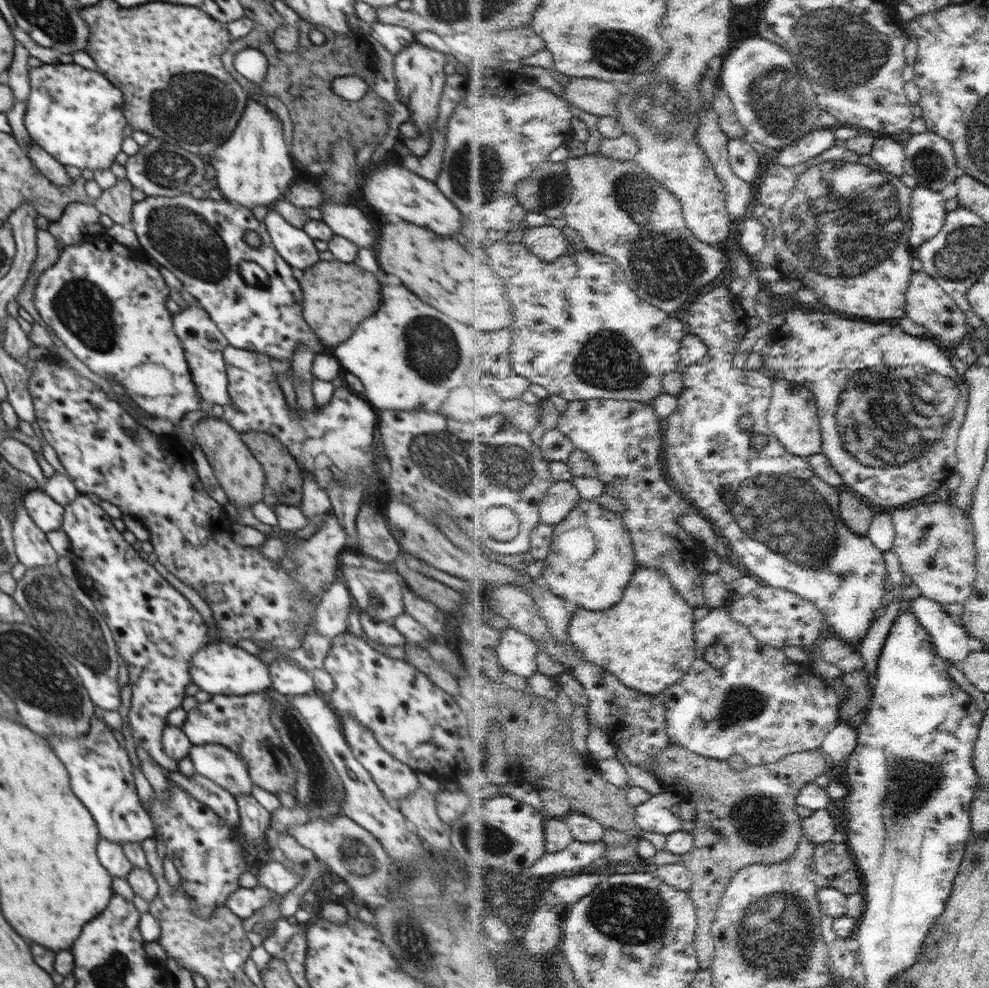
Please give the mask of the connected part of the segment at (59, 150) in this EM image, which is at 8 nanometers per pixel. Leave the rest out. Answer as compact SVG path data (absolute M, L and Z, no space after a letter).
M74 62L44 63L40 67L29 68L29 84L31 90L24 125L31 141L64 166L76 166L81 170L89 168L92 171L110 169L121 152L124 127L128 124L122 111L122 92L114 88L100 72L88 70Z

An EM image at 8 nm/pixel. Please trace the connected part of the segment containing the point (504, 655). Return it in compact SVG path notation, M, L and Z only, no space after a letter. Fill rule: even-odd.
M502 625L501 637L495 644L502 664L520 676L532 678L538 673L539 643L533 636L514 626Z

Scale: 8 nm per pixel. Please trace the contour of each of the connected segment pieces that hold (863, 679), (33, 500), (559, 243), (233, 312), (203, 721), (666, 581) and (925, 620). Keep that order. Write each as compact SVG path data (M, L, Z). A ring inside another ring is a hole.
M866 670L846 672L844 683L850 685L851 698L848 701L842 701L841 720L848 721L864 708L871 708L874 705L876 678L870 679L870 674Z
M34 488L23 497L23 500L28 516L42 532L52 532L61 528L64 506L54 502L44 490Z
M556 226L529 228L519 235L521 241L546 261L557 261L568 254L570 242L564 230Z
M190 193L174 197L147 196L142 201L133 204L133 231L139 240L140 249L147 252L158 264L174 273L183 284L184 290L190 292L199 304L210 315L214 324L222 331L230 345L243 351L264 353L272 358L285 362L292 360L294 351L300 343L308 345L310 349L321 352L326 348L302 314L302 290L292 267L276 252L271 237L263 222L259 222L248 208L237 206L226 200L198 199ZM246 231L256 232L262 240L262 245L250 247L244 241ZM252 260L268 273L270 282L266 288L248 286L240 274L240 261Z
M264 691L243 696L214 695L208 702L199 703L196 708L189 710L181 728L186 732L193 745L221 744L237 752L248 765L248 773L250 773L252 784L257 784L264 790L279 796L280 791L291 793L292 788L297 784L298 770L296 770L297 766L288 750L286 750L286 746L282 744L282 738L280 738L277 728L272 726L272 708L270 708L270 704L267 692Z
M659 569L638 570L626 592L626 600L618 608L594 611L575 608L575 616L570 628L571 644L586 656L586 660L608 668L626 686L636 688L646 695L664 696L674 684L682 683L689 676L697 659L697 608L677 592L676 585Z
M923 595L914 598L911 610L914 610L917 620L933 638L938 654L948 664L960 668L971 651L968 647L968 631L960 623L953 622L945 606Z

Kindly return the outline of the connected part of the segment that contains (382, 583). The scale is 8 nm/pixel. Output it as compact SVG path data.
M363 567L342 569L353 603L362 613L389 623L404 613L402 576Z

